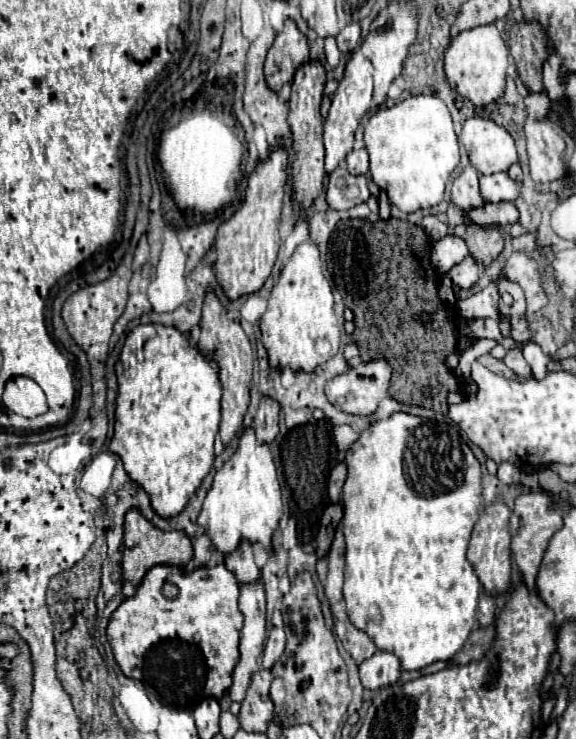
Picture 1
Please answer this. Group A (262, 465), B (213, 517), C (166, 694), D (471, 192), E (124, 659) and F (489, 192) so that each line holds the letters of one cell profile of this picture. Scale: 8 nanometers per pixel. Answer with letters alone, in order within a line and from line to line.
A B
C E
D
F

